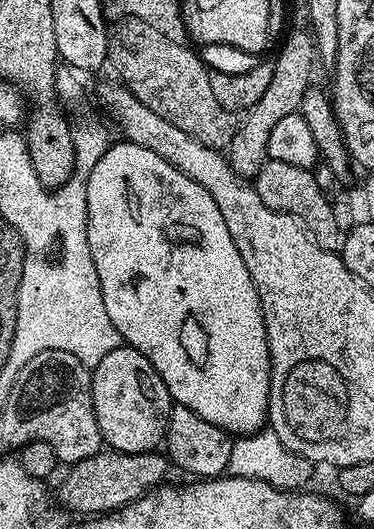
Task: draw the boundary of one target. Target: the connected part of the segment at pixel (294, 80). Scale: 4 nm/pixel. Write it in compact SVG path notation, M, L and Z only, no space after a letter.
M309 29L291 31L284 36L283 42L280 44L282 47L277 59L272 60L271 81L267 84L263 98L255 105L251 105L249 111L242 117L235 137L231 137L227 158L237 175L256 177L261 166L269 159L267 143L271 141L271 129L275 129L275 125L283 117L300 112L303 93L307 93L307 89L314 82L313 62L316 64L319 56L317 45L313 41L313 32Z

